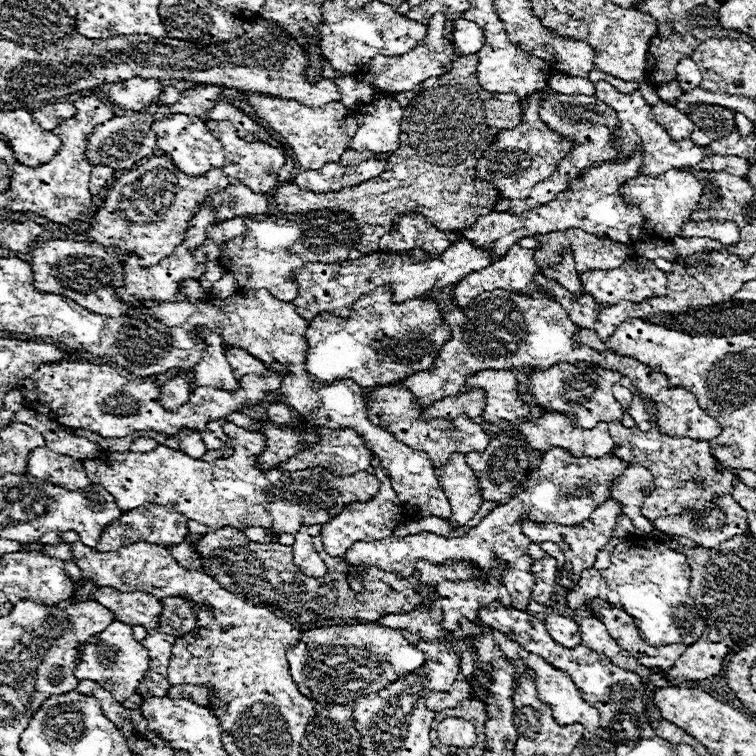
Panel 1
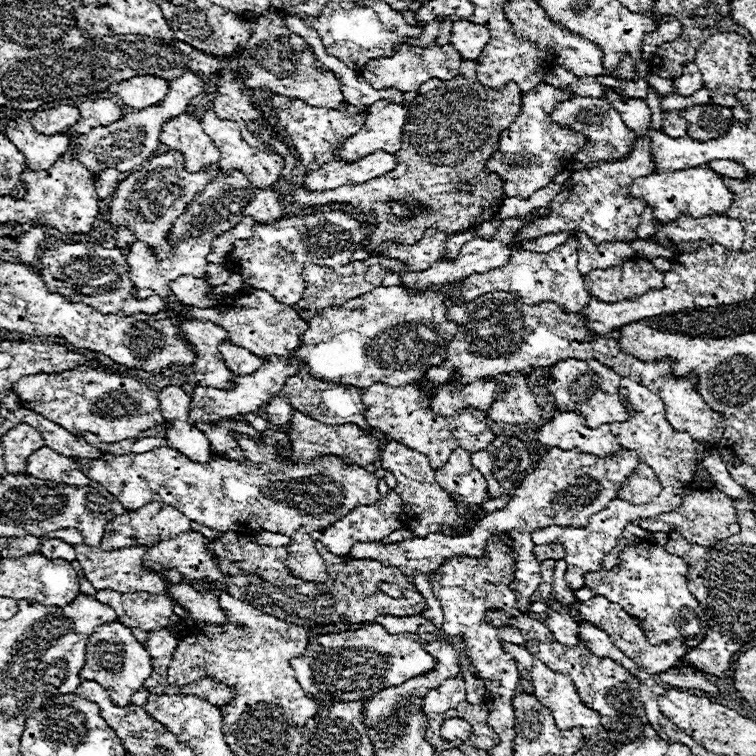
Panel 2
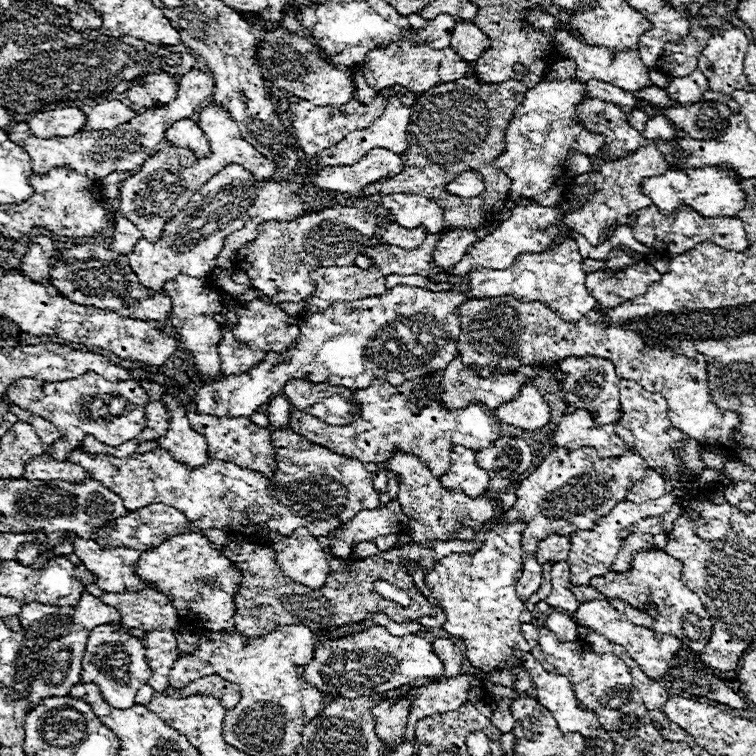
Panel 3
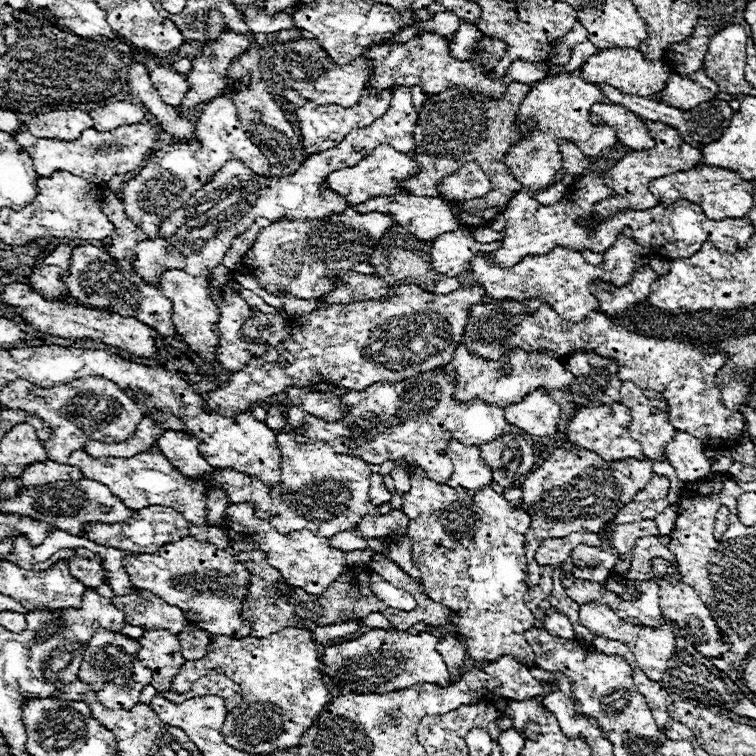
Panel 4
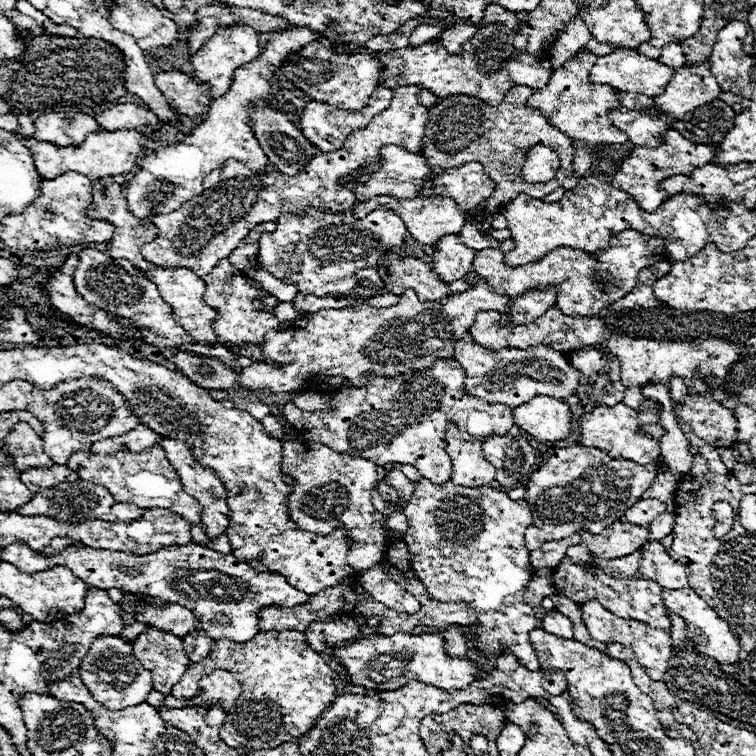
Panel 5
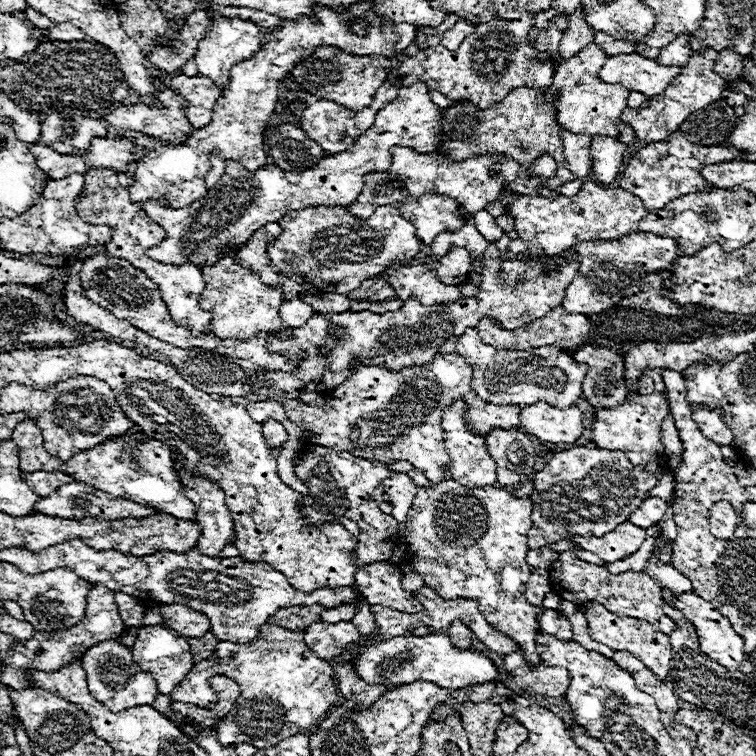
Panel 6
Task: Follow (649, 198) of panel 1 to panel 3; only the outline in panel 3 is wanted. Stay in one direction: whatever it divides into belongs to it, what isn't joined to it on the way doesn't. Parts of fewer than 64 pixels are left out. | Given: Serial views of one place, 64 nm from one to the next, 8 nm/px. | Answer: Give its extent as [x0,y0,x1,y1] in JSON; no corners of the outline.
[642,166,746,218]

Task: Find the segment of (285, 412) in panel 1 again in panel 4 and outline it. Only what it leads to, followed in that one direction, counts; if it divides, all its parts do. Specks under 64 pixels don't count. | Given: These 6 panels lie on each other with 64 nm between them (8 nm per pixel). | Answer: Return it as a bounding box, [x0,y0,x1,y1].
[264,406,286,432]

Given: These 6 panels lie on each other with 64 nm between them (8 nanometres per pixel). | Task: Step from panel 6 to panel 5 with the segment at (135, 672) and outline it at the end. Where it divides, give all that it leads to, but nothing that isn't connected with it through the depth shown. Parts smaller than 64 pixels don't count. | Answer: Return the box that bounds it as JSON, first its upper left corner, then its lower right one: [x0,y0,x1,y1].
[80,636,154,710]

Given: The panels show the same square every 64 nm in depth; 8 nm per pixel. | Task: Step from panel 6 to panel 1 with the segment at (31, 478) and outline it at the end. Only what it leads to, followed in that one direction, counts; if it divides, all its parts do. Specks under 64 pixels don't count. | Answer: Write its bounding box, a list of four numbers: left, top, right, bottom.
[28,446,92,490]

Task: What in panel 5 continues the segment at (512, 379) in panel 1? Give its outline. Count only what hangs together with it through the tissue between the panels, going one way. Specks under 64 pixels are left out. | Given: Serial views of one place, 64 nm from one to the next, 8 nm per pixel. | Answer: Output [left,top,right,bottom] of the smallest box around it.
[514,396,572,440]

